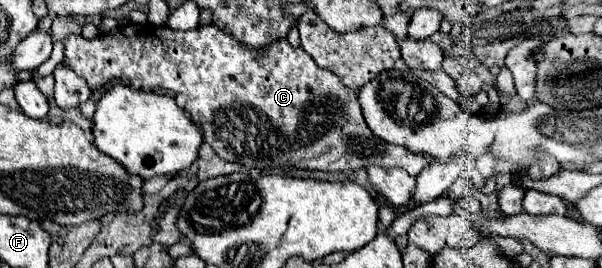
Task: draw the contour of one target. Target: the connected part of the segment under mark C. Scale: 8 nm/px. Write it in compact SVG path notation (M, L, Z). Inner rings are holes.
M125 24L125 26L119 26L111 32L105 32L105 34L99 34L97 38L93 40L87 40L83 36L69 36L67 40L63 40L65 44L65 64L69 68L73 68L75 72L79 72L79 76L83 76L89 84L91 90L107 84L109 80L127 80L133 88L141 88L141 90L153 90L153 88L165 88L165 90L171 90L175 94L187 94L187 104L185 104L185 110L189 112L193 124L197 128L201 128L203 132L203 138L211 144L211 148L217 152L217 156L221 156L223 160L229 160L229 162L239 162L243 164L245 168L257 168L257 170L269 170L273 166L277 168L301 168L301 170L323 170L323 172L337 172L337 170L357 170L357 168L365 168L365 166L383 166L383 168L393 168L393 166L399 166L403 168L407 174L411 176L417 176L423 168L427 168L433 158L427 156L427 154L417 154L417 152L411 152L403 146L395 146L395 144L387 144L385 140L379 140L365 124L363 120L363 114L361 114L361 108L359 108L359 102L355 100L355 92L351 88L347 88L335 74L319 68L313 58L301 48L301 46L291 46L287 42L287 38L281 38L281 40L273 40L269 46L261 46L259 50L255 48L247 48L245 44L237 42L231 34L219 30L215 24L209 24L209 26L199 26L195 30L187 30L187 32L181 32L181 30L173 30L169 26L153 26L153 24Z

